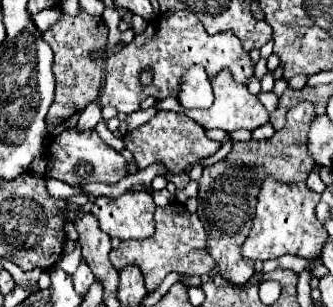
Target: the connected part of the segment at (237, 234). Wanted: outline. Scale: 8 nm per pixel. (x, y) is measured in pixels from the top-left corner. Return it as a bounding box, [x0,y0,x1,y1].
[197,101,315,285]

